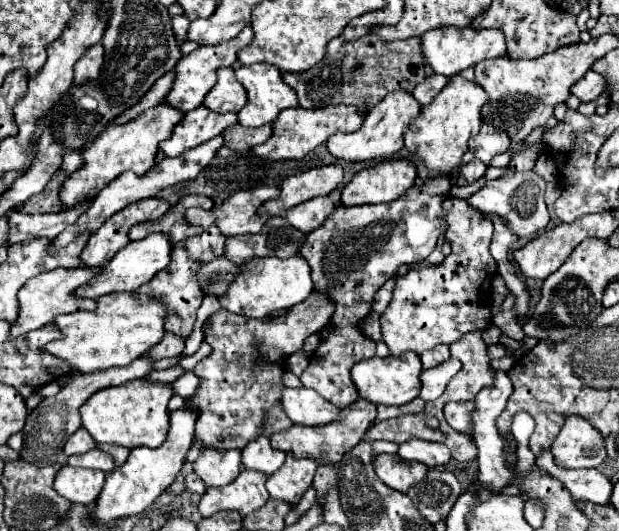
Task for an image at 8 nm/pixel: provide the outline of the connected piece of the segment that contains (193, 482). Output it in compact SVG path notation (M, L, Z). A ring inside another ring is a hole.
M189 473L189 475L185 477L185 485L187 485L189 491L199 493L199 495L203 495L203 493L207 491L207 485L205 485L205 483L195 475L195 473Z

